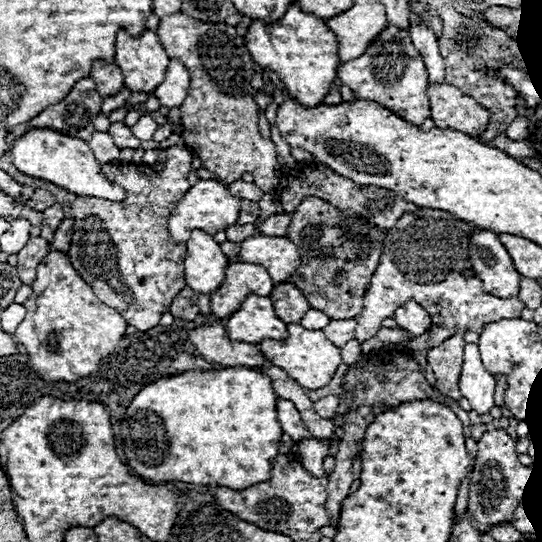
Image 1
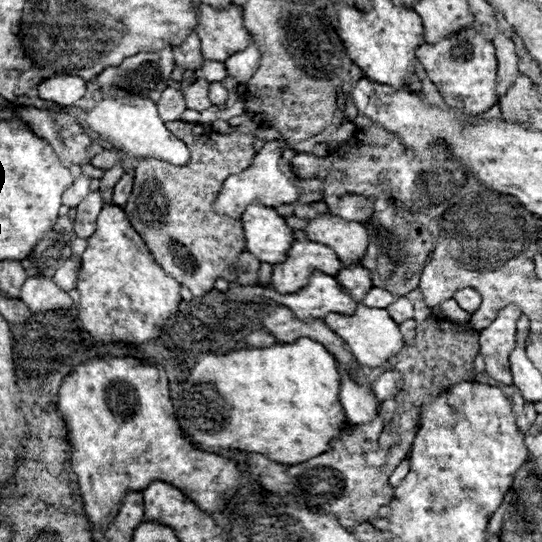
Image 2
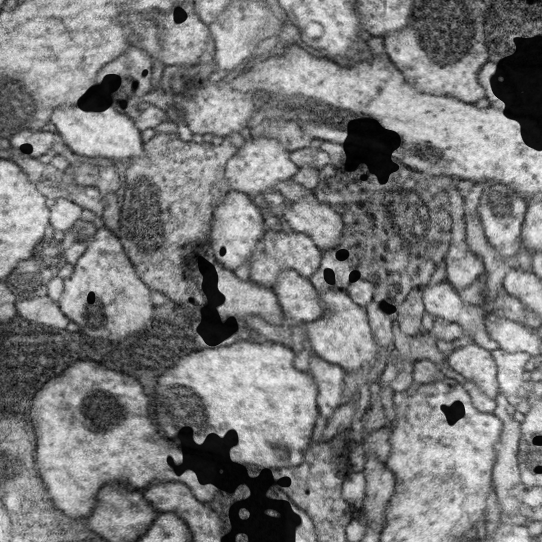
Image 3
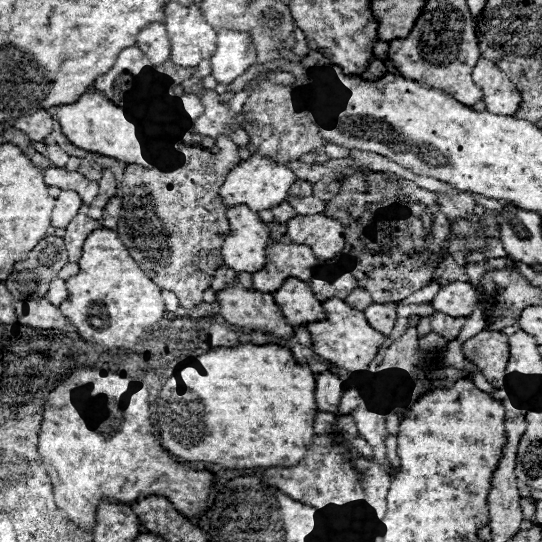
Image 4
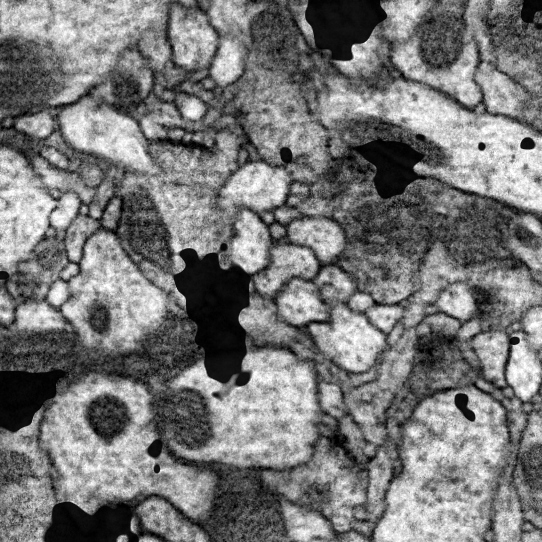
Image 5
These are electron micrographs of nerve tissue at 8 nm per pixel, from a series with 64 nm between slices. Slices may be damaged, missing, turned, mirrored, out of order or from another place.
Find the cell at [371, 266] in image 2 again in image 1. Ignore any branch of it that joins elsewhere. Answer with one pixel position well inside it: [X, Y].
[340, 254]

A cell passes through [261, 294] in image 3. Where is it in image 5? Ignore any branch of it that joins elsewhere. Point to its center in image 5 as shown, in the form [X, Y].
[256, 317]

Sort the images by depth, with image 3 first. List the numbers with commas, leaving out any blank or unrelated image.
3, 4, 5, 1, 2

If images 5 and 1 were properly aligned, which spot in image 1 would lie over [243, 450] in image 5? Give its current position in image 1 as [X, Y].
[199, 468]

